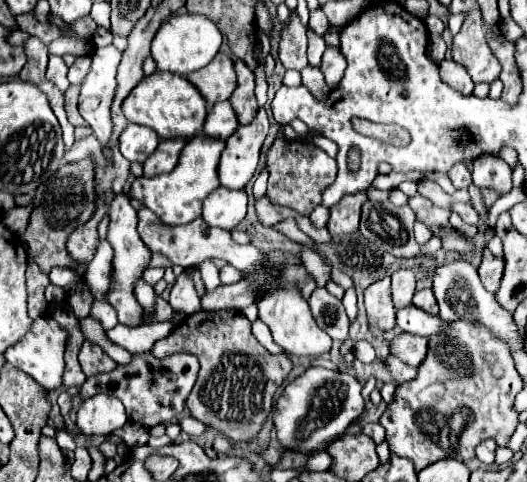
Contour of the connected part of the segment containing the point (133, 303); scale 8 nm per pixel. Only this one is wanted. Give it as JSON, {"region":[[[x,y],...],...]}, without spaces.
{"region":[[[118,193],[114,195],[114,199],[110,201],[110,227],[108,227],[108,241],[114,247],[114,281],[112,281],[112,289],[108,293],[108,303],[118,311],[118,321],[124,325],[140,325],[142,321],[142,305],[136,301],[134,297],[134,281],[138,275],[142,275],[144,267],[150,261],[150,251],[148,247],[142,243],[138,231],[136,231],[136,209],[130,205],[128,195]]]}

